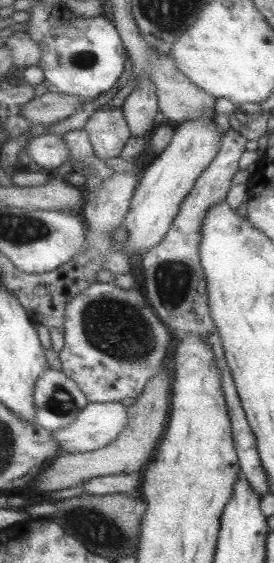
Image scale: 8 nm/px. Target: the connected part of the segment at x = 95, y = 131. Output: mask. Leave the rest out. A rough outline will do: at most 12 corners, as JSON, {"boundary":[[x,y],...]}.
{"boundary":[[121,107],[85,124],[95,155],[120,157],[133,136]]}

